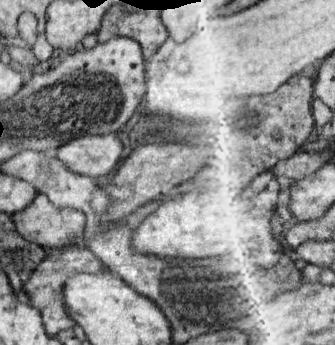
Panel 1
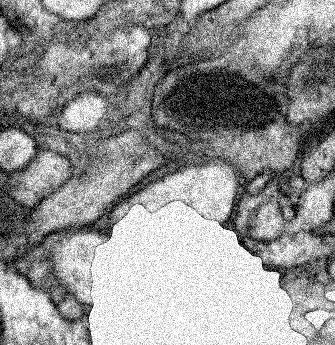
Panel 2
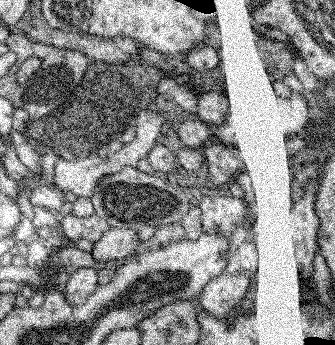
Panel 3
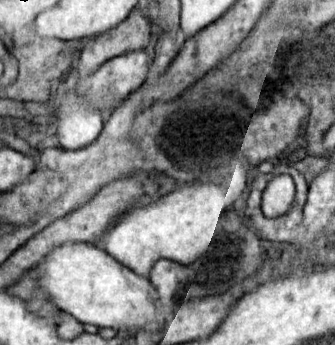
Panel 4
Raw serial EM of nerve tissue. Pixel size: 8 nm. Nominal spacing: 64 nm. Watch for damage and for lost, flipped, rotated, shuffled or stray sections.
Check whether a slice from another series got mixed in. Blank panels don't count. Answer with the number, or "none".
3

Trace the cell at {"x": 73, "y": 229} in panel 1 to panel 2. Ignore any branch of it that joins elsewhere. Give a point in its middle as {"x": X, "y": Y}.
{"x": 48, "y": 173}

